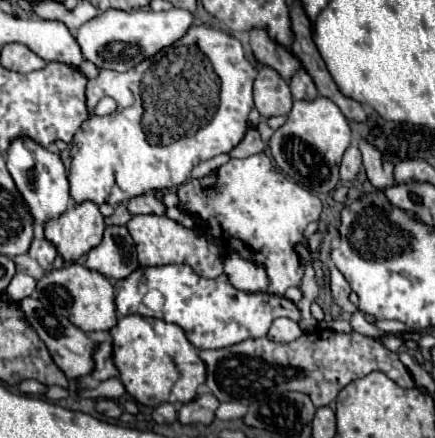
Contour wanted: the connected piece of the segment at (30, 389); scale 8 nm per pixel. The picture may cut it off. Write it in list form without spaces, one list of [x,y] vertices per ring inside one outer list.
[[[30,379],[21,382],[19,385],[19,389],[22,393],[29,395],[44,395],[48,388],[38,381]]]

